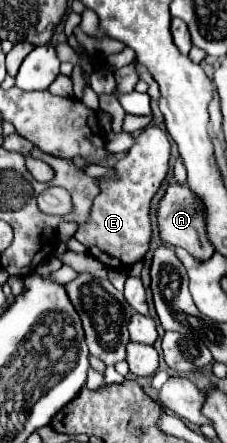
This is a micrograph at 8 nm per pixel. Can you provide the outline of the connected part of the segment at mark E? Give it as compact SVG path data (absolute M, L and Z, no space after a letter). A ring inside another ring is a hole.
M147 126L139 132L137 144L113 166L119 178L99 178L101 192L95 196L89 220L79 224L75 238L87 248L87 252L101 260L105 266L127 268L139 262L149 250L151 242L151 200L161 188L169 172L171 144L163 130Z

